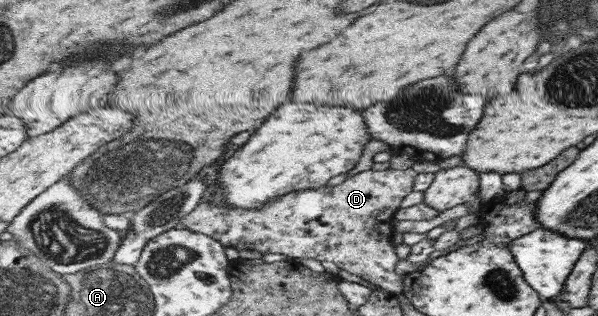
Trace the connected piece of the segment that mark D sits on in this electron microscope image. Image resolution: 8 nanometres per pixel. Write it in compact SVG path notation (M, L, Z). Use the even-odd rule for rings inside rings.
M410 168L369 169L356 173L335 186L326 185L314 190L292 191L274 202L268 202L262 208L234 208L232 204L226 204L226 208L221 208L220 204L206 200L200 202L190 215L186 215L182 224L186 229L192 229L192 232L206 233L222 245L233 247L237 251L258 251L262 255L272 253L286 255L288 258L315 259L320 264L325 261L332 262L347 273L355 274L389 294L403 293L403 276L396 274L396 266L400 260L392 246L391 235L395 232L392 224L396 212L401 209L404 196L414 190L416 175L417 173Z

